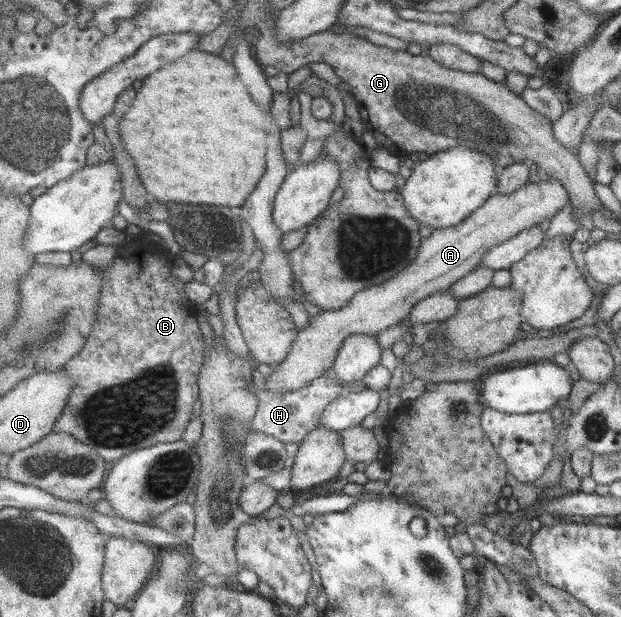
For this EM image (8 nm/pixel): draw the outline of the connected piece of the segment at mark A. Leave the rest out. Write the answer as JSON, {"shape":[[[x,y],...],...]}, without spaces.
{"shape":[[[556,180],[527,182],[512,194],[490,195],[482,206],[454,226],[434,229],[430,235],[421,239],[416,256],[401,272],[381,284],[355,293],[340,309],[320,312],[299,330],[287,357],[273,367],[267,378],[264,377],[265,390],[296,390],[312,380],[322,379],[321,374],[333,365],[342,342],[348,336],[376,336],[381,330],[399,324],[422,298],[448,290],[456,280],[476,269],[486,251],[512,238],[518,231],[539,224],[544,218],[549,220],[568,202],[564,187]]]}

